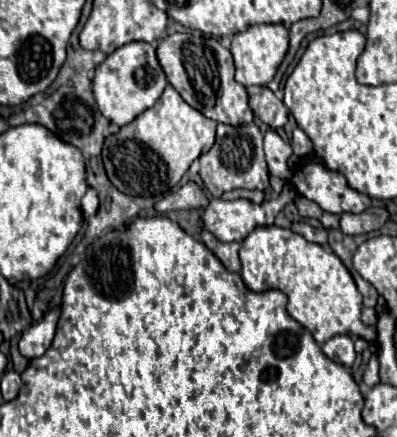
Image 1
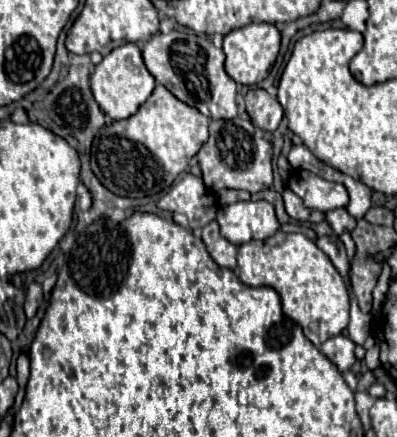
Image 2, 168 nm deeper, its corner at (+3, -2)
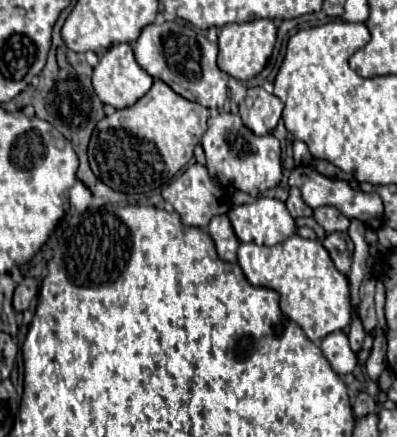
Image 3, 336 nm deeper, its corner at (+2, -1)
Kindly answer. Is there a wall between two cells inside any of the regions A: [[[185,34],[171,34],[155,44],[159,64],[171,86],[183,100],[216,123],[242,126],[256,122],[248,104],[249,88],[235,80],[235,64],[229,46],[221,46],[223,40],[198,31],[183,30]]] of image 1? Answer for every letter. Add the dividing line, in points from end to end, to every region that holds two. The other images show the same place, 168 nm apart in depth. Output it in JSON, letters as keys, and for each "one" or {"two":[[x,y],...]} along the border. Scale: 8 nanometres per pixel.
{"A":"one"}

